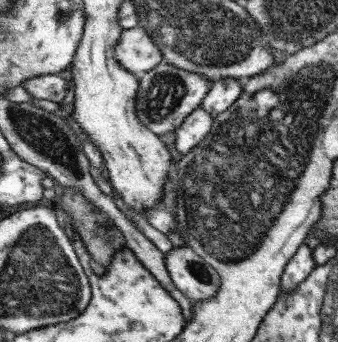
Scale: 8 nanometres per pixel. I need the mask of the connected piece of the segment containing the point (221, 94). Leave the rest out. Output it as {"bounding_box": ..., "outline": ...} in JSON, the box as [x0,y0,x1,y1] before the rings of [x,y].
{"bounding_box":[203,77,243,118],"outline":[[[232,77],[211,83],[210,90],[206,92],[203,99],[204,111],[214,118],[224,113],[240,97],[242,87],[243,82]]]}

